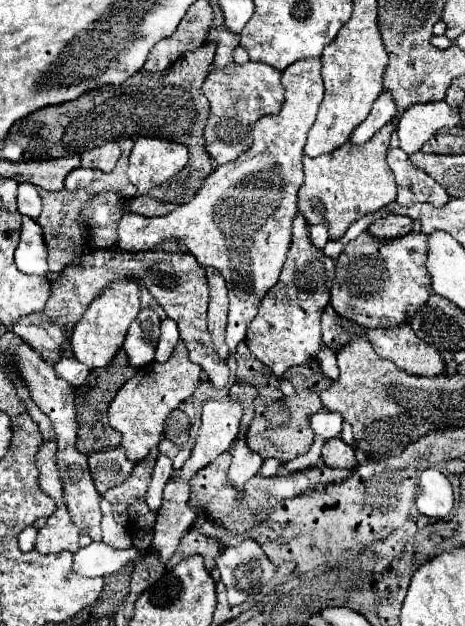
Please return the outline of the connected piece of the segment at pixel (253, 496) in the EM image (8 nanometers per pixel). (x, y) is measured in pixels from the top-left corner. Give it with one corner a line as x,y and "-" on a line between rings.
225,452
215,462
211,462
209,466
205,466
203,470
199,470
195,474
195,478
191,480
191,490
193,490
191,504
195,504
199,510
205,510
205,514
213,522
225,526
235,536
241,536
245,532
247,532
247,536
255,536
255,532
271,532
271,522
279,518
279,512
275,512
275,504
279,504
283,498
293,498
307,490
323,488
331,482
339,482
339,480
345,480
351,476
351,470
331,468
331,466
313,466
313,468
293,472
287,476
271,476
271,478
255,476
247,482
245,498
239,500
237,488
233,484
229,484
229,480
227,480
229,464
231,464
231,454

